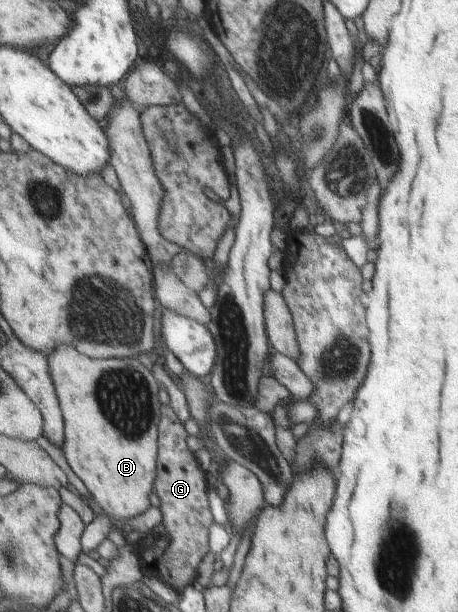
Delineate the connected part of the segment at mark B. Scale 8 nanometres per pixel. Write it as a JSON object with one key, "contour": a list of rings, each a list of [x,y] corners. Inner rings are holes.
{"contour":[[[60,347],[60,351],[52,351],[49,355],[51,374],[56,384],[56,393],[59,395],[60,405],[66,422],[66,436],[64,437],[63,453],[67,463],[74,474],[85,484],[94,501],[106,515],[112,515],[118,526],[123,526],[122,521],[130,521],[150,509],[150,493],[155,490],[155,479],[157,475],[157,464],[159,463],[159,423],[161,420],[160,387],[152,369],[146,369],[137,358],[128,359],[90,359],[88,355],[82,355],[78,349],[72,347]]]}

